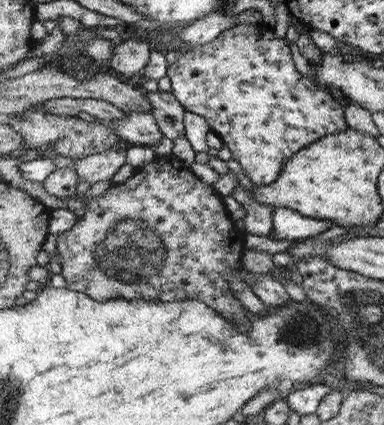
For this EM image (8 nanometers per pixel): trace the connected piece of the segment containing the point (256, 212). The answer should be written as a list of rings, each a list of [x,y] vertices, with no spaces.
[[[240,183],[231,191],[231,195],[245,208],[244,234],[269,237],[274,231],[273,208],[253,200],[252,193]]]

